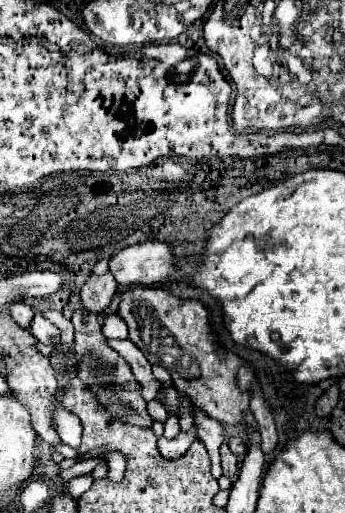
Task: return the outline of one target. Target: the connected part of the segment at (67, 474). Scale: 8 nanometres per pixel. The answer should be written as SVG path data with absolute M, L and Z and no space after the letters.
M89 457L89 459L77 461L71 469L65 469L65 471L61 473L61 479L63 479L63 481L69 481L69 479L73 479L73 477L77 477L77 475L93 473L93 469L95 469L97 465L107 465L107 459L105 459L105 457Z

